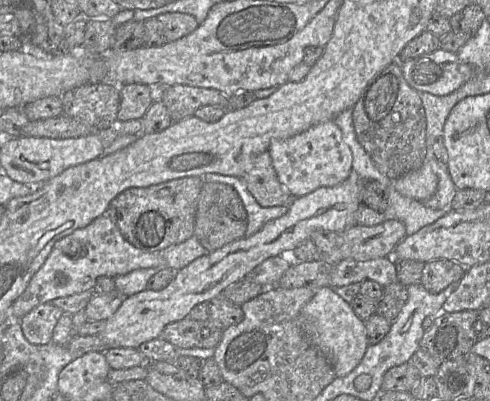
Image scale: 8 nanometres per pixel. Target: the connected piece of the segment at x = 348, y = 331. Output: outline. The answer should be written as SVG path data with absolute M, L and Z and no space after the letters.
M330 286L317 288L302 308L302 330L309 341L331 362L336 378L344 377L362 360L368 347L365 322L356 315L351 304Z

